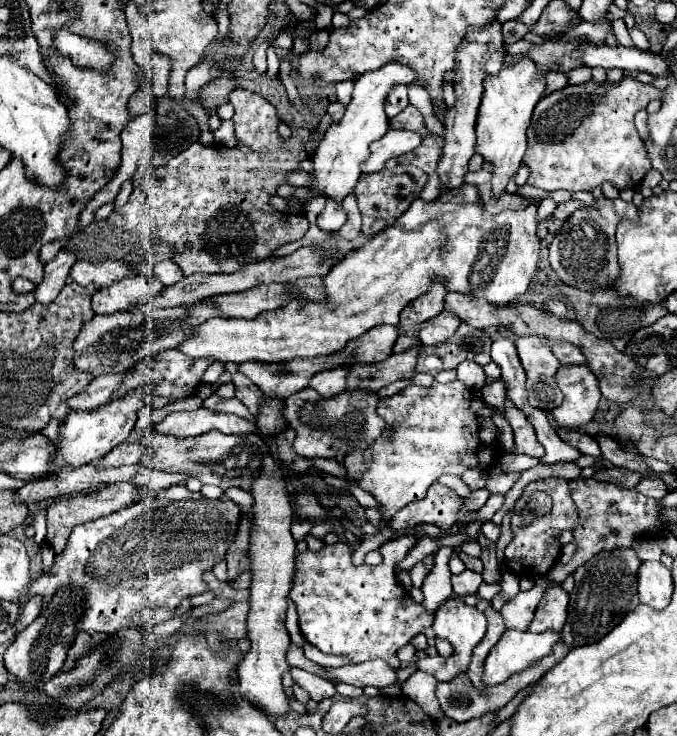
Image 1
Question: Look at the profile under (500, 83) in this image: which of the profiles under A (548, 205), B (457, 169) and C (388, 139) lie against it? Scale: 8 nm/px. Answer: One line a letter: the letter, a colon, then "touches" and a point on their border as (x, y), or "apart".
A: apart
B: touches (480, 101)
C: apart

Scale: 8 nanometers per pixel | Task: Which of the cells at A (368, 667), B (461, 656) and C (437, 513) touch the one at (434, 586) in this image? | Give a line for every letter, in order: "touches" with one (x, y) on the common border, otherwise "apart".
A: apart
B: touches (443, 602)
C: apart

